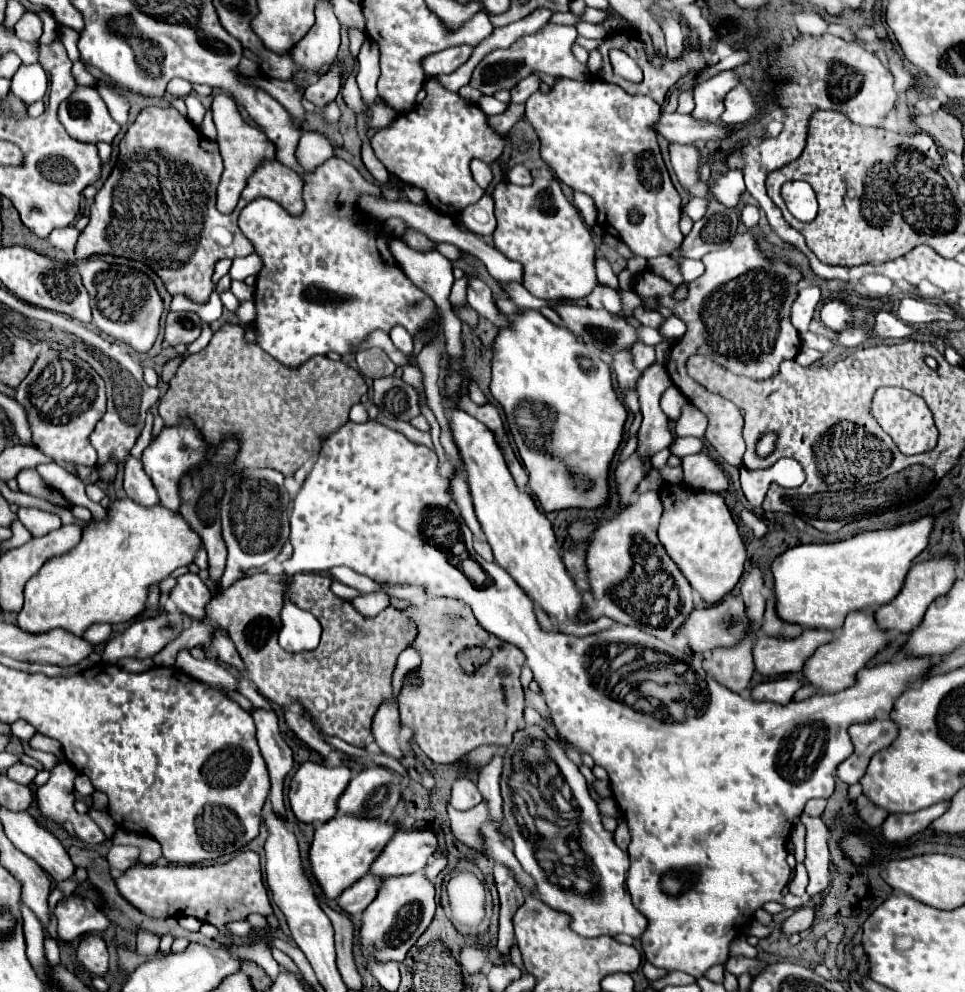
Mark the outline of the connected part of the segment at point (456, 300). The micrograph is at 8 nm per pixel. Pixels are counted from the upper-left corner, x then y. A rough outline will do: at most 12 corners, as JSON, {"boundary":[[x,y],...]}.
{"boundary":[[466,273],[462,279],[454,281],[450,303],[466,303],[468,281]]}

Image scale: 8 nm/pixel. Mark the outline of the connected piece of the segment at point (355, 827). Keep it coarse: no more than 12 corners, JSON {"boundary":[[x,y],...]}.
{"boundary":[[338,813],[314,831],[310,863],[328,899],[370,871],[398,831]]}

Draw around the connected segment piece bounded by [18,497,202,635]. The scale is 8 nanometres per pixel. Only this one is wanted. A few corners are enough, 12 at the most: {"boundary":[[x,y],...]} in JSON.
{"boundary":[[116,499],[26,583],[18,627],[126,623],[202,547]]}

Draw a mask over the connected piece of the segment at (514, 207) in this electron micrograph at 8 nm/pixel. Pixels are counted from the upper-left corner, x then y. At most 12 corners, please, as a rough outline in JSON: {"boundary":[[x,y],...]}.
{"boundary":[[558,177],[498,183],[494,247],[538,299],[582,299],[596,245]]}

